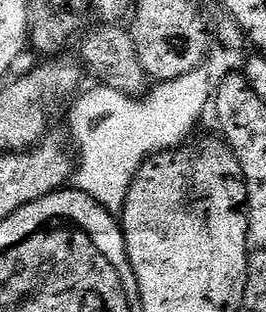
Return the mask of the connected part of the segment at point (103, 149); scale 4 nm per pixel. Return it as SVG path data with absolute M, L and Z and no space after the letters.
M200 67L175 80L155 83L141 98L125 96L105 86L93 86L94 88L88 89L86 93L83 91L69 105L69 108L71 107L70 136L74 139L73 151L76 153L76 167L72 173L73 187L77 191L88 194L88 198L104 206L104 210L115 214L121 213L124 202L128 198L128 190L143 162L152 156L157 156L159 152L183 147L189 141L186 139L193 134L202 111L205 108L207 111L216 84L213 79L210 81L210 76L206 71L205 67Z

